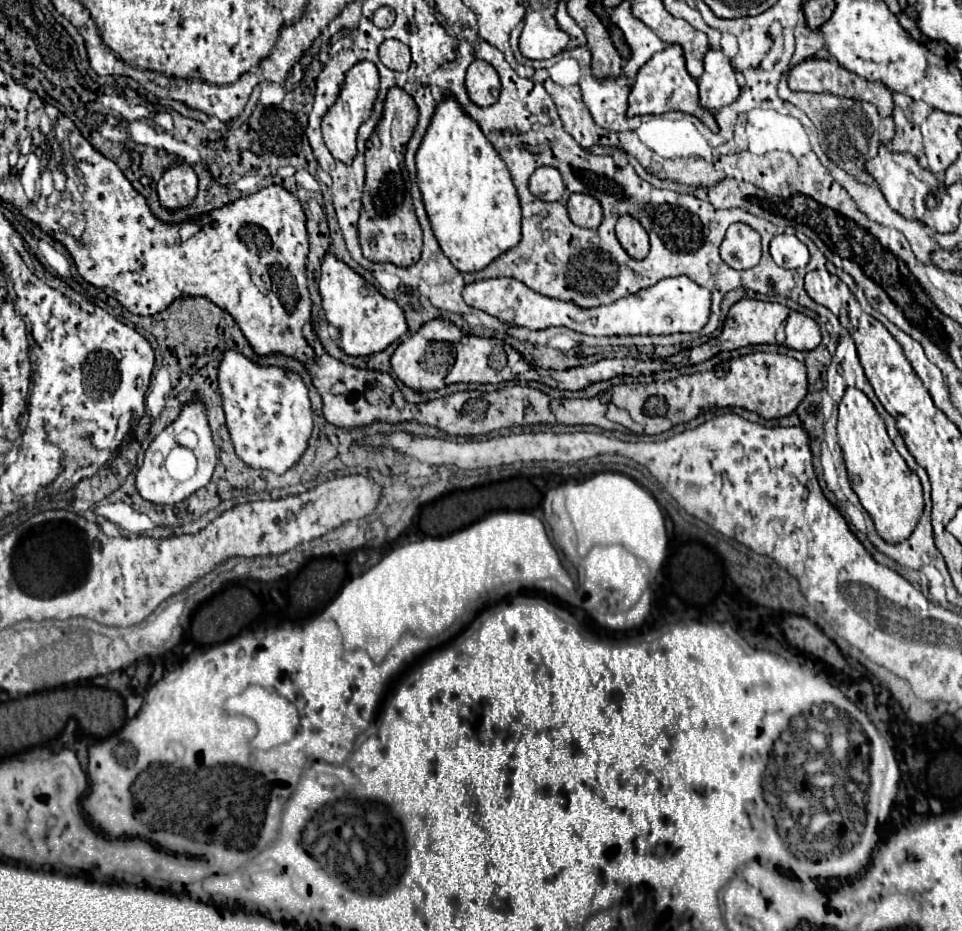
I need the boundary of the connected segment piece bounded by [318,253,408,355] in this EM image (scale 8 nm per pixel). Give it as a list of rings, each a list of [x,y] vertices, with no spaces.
[[[332,253],[324,255],[318,287],[320,287],[324,315],[330,325],[340,329],[342,351],[348,355],[378,353],[408,331],[404,311],[398,307],[398,303],[386,299],[380,291],[376,291],[370,283],[360,279],[356,271],[352,271],[344,261],[340,261]]]

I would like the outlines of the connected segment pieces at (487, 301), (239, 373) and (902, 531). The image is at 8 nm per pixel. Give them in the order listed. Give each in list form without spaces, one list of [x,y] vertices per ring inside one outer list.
[[[512,277],[480,279],[464,289],[464,301],[488,315],[500,317],[502,311],[514,311],[514,325],[528,329],[546,327],[568,327],[586,335],[670,335],[670,333],[696,333],[710,317],[710,291],[696,285],[688,277],[668,277],[652,287],[646,287],[634,295],[622,297],[610,305],[582,309],[572,301],[550,299],[542,293],[532,291],[522,281]]]
[[[228,349],[224,353],[220,369],[218,369],[218,387],[222,393],[226,427],[232,437],[236,455],[246,465],[256,467],[256,469],[268,469],[278,475],[288,471],[300,459],[300,455],[306,451],[308,439],[312,435],[312,407],[310,407],[310,399],[308,399],[308,387],[302,381],[302,377],[290,369],[272,367],[272,365],[268,365],[268,367],[256,365],[242,353]]]
[[[848,387],[838,405],[838,445],[844,455],[850,485],[858,493],[862,507],[874,519],[878,535],[888,543],[908,539],[924,509],[920,479],[896,451],[886,433],[884,419],[878,415],[872,401],[856,387]]]

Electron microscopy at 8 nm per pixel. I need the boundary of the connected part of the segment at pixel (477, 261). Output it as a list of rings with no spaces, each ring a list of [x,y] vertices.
[[[444,97],[416,151],[418,187],[434,235],[460,271],[480,271],[521,239],[522,211],[510,171],[478,123],[452,97]]]

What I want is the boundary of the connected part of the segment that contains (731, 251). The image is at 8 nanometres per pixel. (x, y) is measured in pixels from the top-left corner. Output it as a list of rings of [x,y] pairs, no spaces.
[[[734,223],[728,227],[720,245],[720,257],[732,269],[750,269],[758,265],[762,253],[760,233],[746,223]]]

